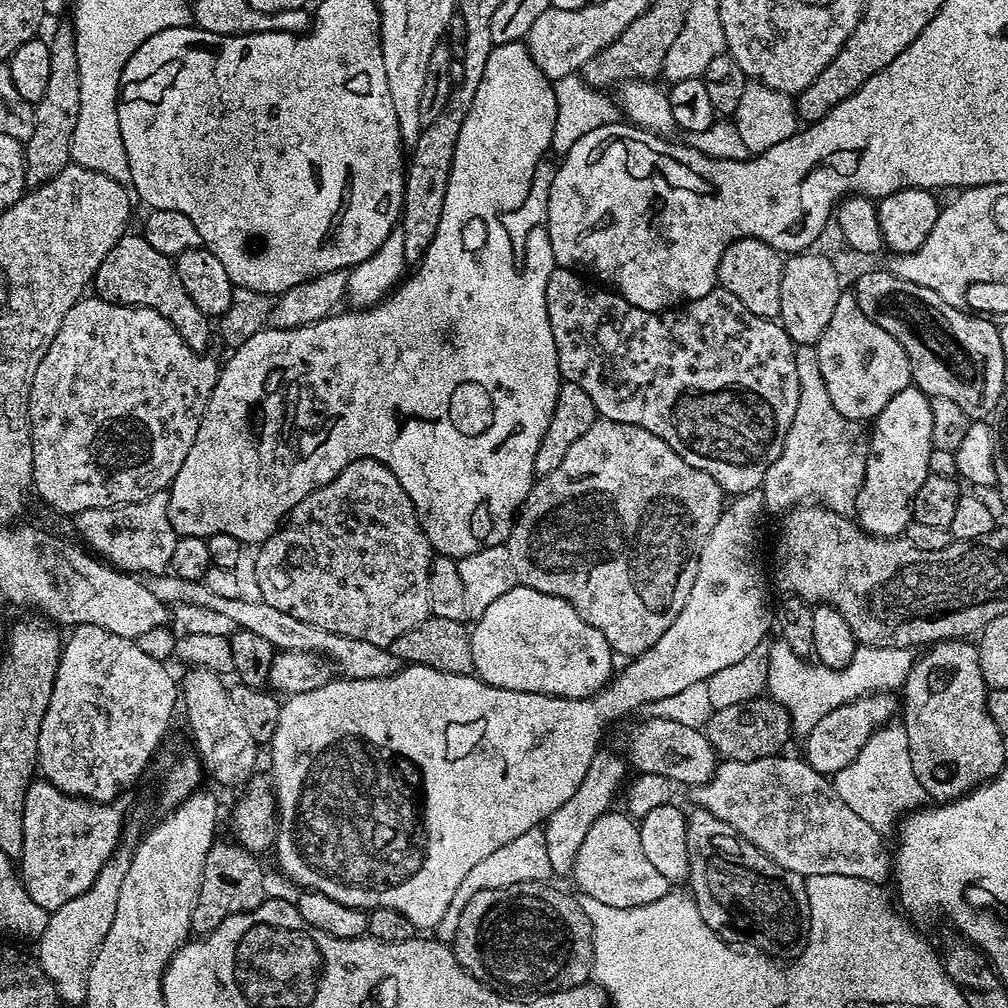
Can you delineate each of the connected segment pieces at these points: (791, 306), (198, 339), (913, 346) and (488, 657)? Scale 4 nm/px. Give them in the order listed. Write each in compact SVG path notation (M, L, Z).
M805 250L789 255L782 270L782 306L778 323L797 346L814 346L820 341L826 325L830 323L830 317L834 314L834 306L838 306L842 291L840 272L836 269L835 262L816 251Z
M125 234L98 266L94 277L95 295L111 304L130 304L162 314L162 318L169 320L174 330L178 330L182 342L186 342L190 350L207 353L212 336L214 340L213 321L198 310L194 298L186 294L186 286L182 286L182 278L178 278L173 257L158 254L143 234L132 235Z
M864 272L854 285L856 301L862 306L862 314L870 318L906 354L912 371L912 384L921 388L929 398L950 398L972 420L983 420L995 413L1002 394L1006 391L1004 384L1004 368L1006 361L1002 358L1002 338L1000 328L987 315L973 314L964 308L950 306L950 302L942 302L934 290L926 290L926 286L914 286L914 282L902 282L894 273Z
M514 586L496 599L475 621L476 629L471 629L472 653L474 654L475 675L487 684L493 684L506 690L522 690L534 694L550 694L562 698L581 700L600 691L614 675L612 647L602 638L590 622L586 622L562 598L554 598L550 594L542 594L538 590L530 590Z

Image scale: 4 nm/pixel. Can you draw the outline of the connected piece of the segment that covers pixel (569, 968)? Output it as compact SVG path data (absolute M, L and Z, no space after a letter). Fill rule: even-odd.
M543 880L518 882L514 886L498 886L498 890L478 890L458 922L458 934L450 942L458 962L474 978L487 981L500 990L521 988L524 994L557 992L586 984L592 980L594 938L590 918L582 910L579 899L560 888L551 888Z

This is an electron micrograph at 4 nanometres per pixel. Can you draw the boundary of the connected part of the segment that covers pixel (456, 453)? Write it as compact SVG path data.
M512 41L493 46L490 58L486 58L486 70L482 70L482 82L478 82L478 90L474 93L474 102L470 102L470 114L466 114L466 122L462 122L462 130L458 130L438 234L434 234L430 250L426 250L419 264L415 265L413 272L416 273L412 277L409 275L379 304L370 308L348 312L340 310L324 320L300 328L266 326L254 334L254 338L246 338L242 346L231 349L232 357L223 361L220 377L210 394L210 402L206 402L194 446L190 446L190 454L186 454L182 470L178 470L167 489L170 526L174 526L177 537L207 538L214 534L234 534L234 538L238 538L245 546L259 546L283 525L288 513L298 506L298 502L302 502L302 498L329 484L337 474L346 470L346 466L350 466L350 462L370 459L382 462L392 471L394 478L402 482L402 490L406 490L410 502L414 502L416 517L426 538L439 555L453 558L469 556L507 541L516 514L533 486L536 476L534 454L538 454L538 442L542 442L542 434L546 434L546 426L550 426L550 414L554 414L554 402L558 402L562 377L554 334L550 330L550 318L546 314L546 282L553 268L557 267L554 250L550 246L550 234L544 226L529 234L523 241L524 261L519 268L516 256L512 253L513 237L506 224L504 229L499 212L511 213L520 208L522 202L526 202L530 178L534 178L534 166L538 166L538 162L545 159L551 149L554 118L558 114L558 102L554 98L552 85L553 81L548 80L546 74L538 70L538 66L534 66L534 58L530 58L527 43Z

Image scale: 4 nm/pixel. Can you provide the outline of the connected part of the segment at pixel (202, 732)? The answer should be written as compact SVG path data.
M189 667L182 676L182 712L192 731L192 744L203 771L208 772L220 784L243 785L257 771L256 751L258 745L250 738L250 730L242 722L234 702L230 702L230 688L223 684L221 673L205 668Z

